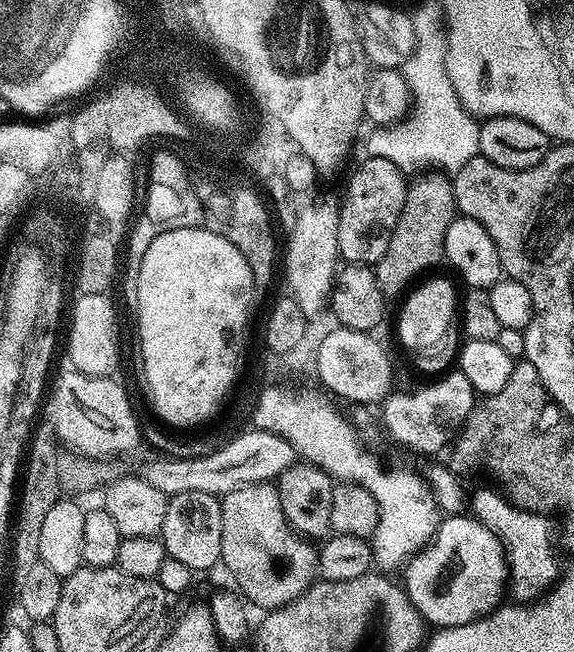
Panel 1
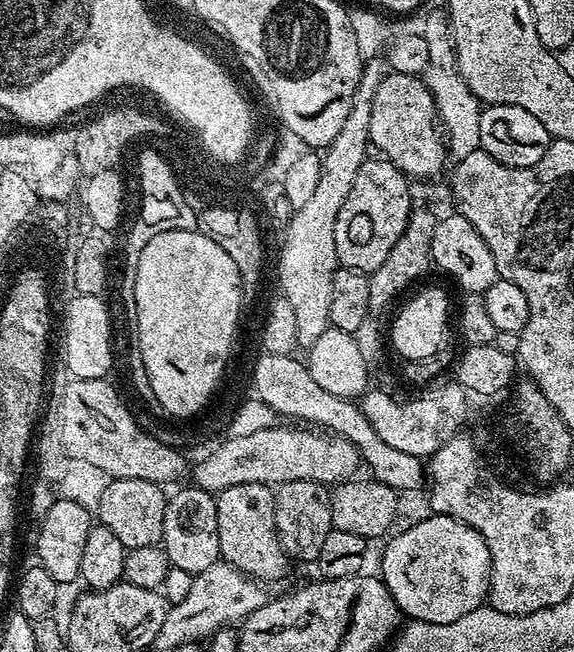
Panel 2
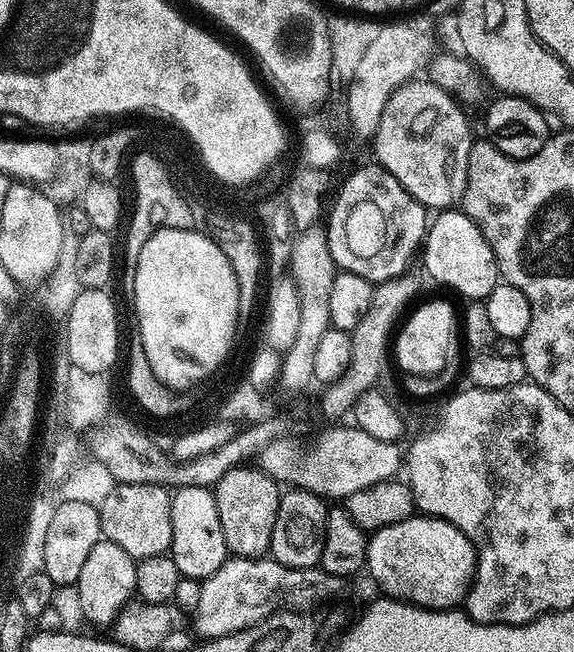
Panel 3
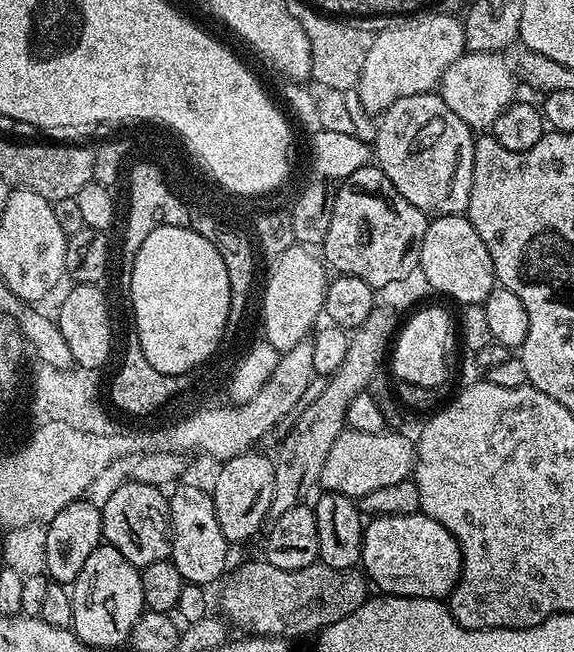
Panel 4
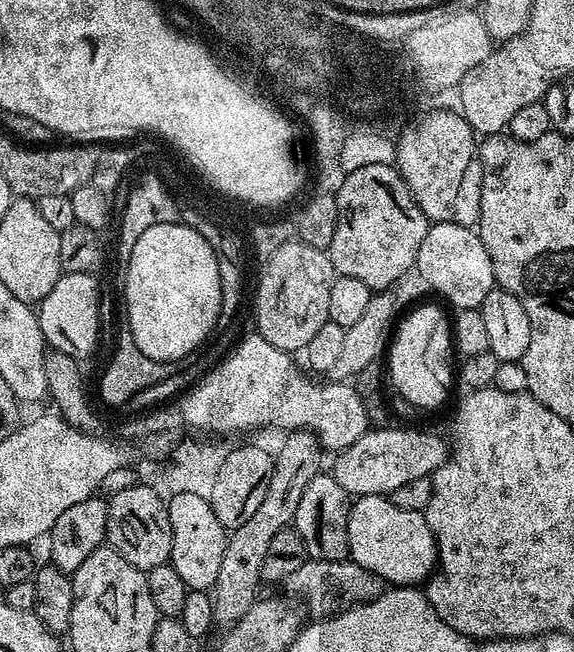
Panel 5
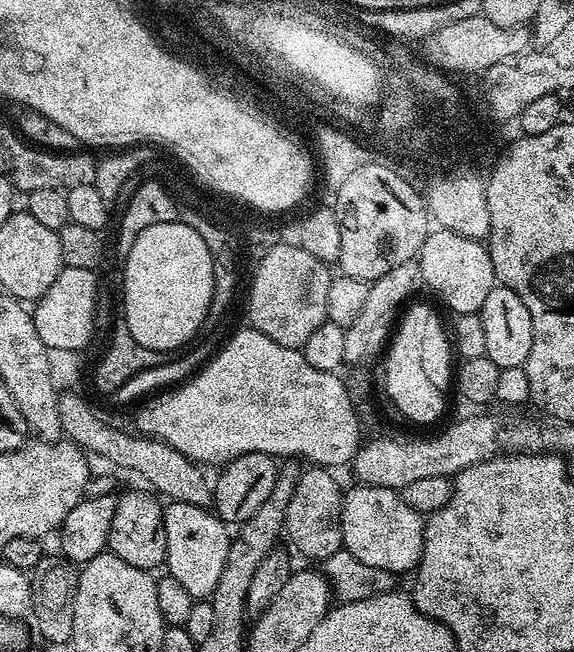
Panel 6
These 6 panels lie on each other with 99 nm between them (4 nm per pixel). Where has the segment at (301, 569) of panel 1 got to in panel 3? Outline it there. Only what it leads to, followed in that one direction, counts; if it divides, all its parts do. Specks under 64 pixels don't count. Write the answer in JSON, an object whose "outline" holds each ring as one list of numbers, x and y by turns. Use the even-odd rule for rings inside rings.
{"outline":[[259,467,232,468,215,484,218,518,222,518,222,534,232,556,260,558,272,547,274,518,278,514,278,502,282,488,277,481,260,471]]}

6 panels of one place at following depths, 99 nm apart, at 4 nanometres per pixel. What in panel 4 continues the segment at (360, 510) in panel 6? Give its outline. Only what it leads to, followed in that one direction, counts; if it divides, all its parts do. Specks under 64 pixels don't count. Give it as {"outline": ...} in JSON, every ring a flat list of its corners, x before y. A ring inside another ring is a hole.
{"outline":[[423,514,371,517,364,525,360,559,367,579,389,596,444,598,460,579,458,542,446,526]]}

